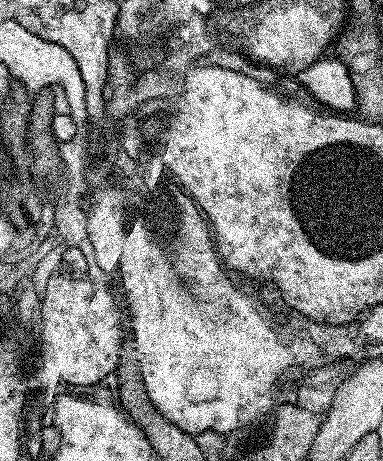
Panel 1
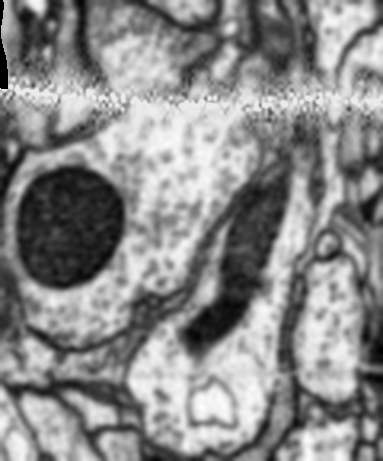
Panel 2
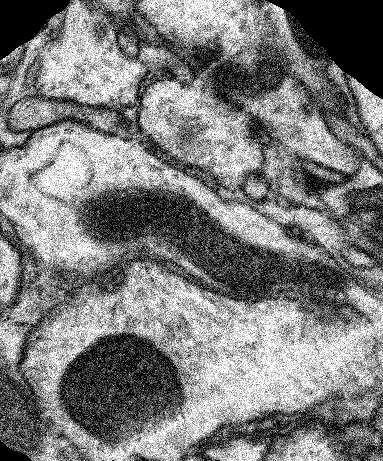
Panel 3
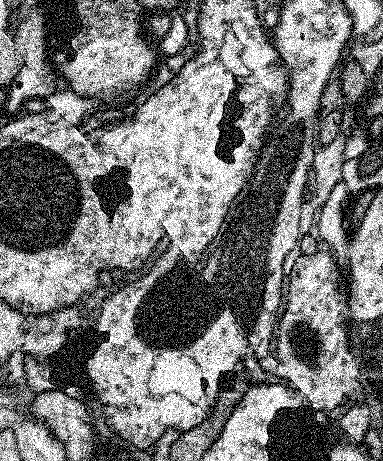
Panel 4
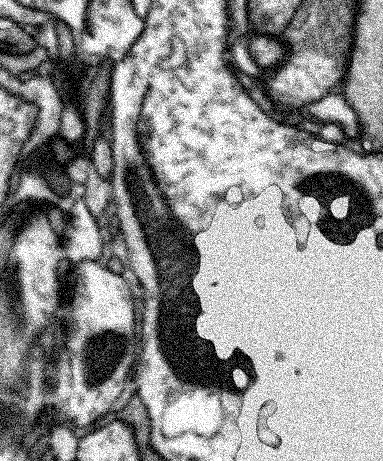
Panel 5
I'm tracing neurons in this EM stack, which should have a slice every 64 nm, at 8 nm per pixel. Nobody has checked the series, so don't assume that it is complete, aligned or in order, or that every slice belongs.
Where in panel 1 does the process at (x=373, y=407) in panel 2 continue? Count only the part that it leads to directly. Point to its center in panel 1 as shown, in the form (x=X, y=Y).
(x=33, y=424)

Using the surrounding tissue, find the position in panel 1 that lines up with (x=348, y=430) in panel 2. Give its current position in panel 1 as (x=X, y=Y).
(x=69, y=411)

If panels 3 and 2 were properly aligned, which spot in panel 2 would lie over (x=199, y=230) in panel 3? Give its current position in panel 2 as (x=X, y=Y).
(x=251, y=265)

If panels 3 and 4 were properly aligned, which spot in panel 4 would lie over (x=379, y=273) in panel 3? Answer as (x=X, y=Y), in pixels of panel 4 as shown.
(x=338, y=96)

